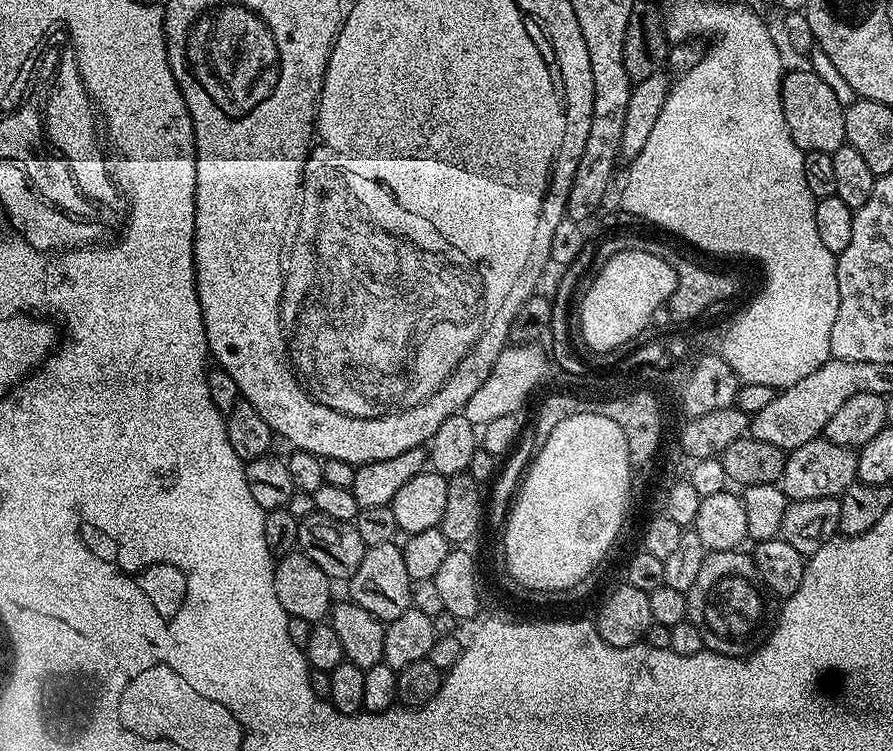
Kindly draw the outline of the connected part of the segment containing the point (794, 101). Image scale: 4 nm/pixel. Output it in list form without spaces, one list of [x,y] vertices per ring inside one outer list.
[[[792,72],[785,75],[780,87],[782,114],[786,114],[786,126],[790,130],[790,138],[805,152],[833,152],[846,142],[845,105],[840,104],[840,96],[816,72]]]

